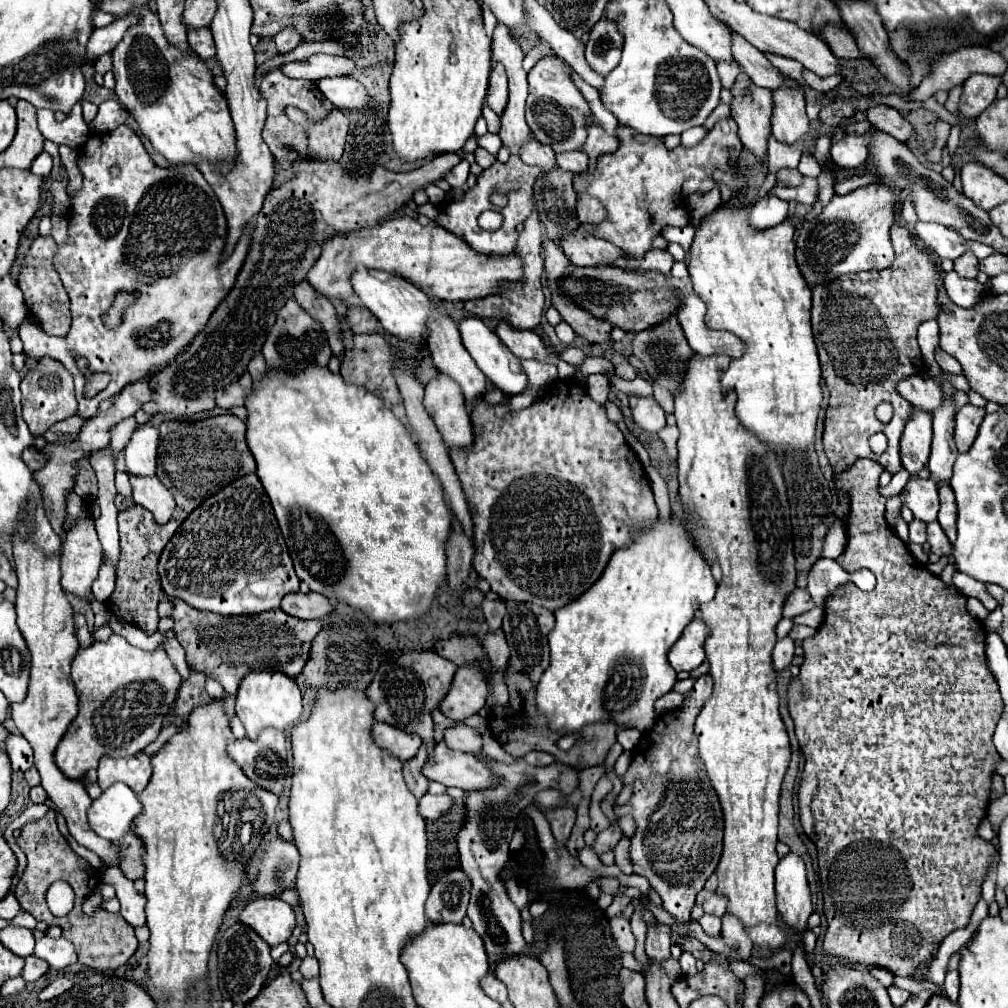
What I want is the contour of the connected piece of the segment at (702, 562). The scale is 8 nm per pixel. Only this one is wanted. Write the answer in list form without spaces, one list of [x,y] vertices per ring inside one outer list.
[[[673,514],[667,520],[657,518],[653,526],[639,532],[629,546],[617,550],[613,558],[609,558],[605,574],[601,574],[587,594],[555,610],[555,626],[549,632],[551,666],[537,686],[537,708],[549,718],[551,730],[577,732],[601,720],[615,720],[639,732],[649,730],[657,718],[653,708],[655,700],[671,692],[679,680],[667,662],[667,652],[695,618],[701,602],[713,600],[715,590],[717,582],[711,574],[711,564],[697,548],[689,530]]]

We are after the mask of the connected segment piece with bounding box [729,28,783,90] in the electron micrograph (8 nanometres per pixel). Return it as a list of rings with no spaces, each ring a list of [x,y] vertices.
[[[731,28],[729,32],[731,32],[733,58],[737,58],[737,62],[751,76],[751,80],[763,88],[771,88],[771,90],[779,88],[783,84],[783,76],[779,74],[777,68],[773,68],[773,64],[765,58],[765,54],[759,52],[755,46],[751,46],[745,38],[741,38]]]

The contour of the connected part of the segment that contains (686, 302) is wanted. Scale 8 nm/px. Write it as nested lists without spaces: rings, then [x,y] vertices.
[[[683,294],[683,306],[677,312],[677,320],[685,332],[689,346],[701,354],[727,354],[731,358],[741,358],[745,352],[745,344],[739,336],[729,334],[727,330],[709,330],[705,326],[705,303],[693,294]]]

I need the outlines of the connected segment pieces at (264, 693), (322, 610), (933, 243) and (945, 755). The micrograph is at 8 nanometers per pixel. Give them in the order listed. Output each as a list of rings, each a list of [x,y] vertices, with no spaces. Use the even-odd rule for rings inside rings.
[[[263,670],[263,672],[249,672],[237,690],[237,716],[241,718],[247,736],[257,738],[257,734],[265,726],[273,726],[277,730],[287,730],[299,722],[301,716],[301,690],[293,678],[283,672]]]
[[[291,592],[281,600],[281,610],[301,620],[315,620],[329,614],[331,602],[317,592],[309,592],[309,594]]]
[[[917,222],[915,224],[917,238],[923,240],[927,248],[931,248],[939,258],[959,258],[963,252],[972,251],[979,260],[995,253],[995,250],[978,241],[963,240],[955,230],[941,226],[941,224],[929,224],[929,222]]]
[[[869,458],[857,460],[843,474],[835,474],[833,482],[837,490],[843,490],[849,496],[849,516],[847,516],[847,546],[843,554],[837,558],[837,564],[845,572],[855,572],[861,568],[869,568],[877,576],[877,586],[871,592],[859,590],[853,582],[839,586],[825,600],[825,618],[817,632],[803,640],[805,660],[801,664],[801,674],[789,686],[789,712],[795,722],[795,734],[799,746],[805,754],[805,770],[799,784],[799,818],[803,832],[815,840],[817,860],[819,860],[819,876],[823,886],[825,900],[825,918],[827,918],[827,934],[823,940],[825,952],[837,958],[845,958],[851,964],[875,964],[883,966],[895,976],[909,976],[917,970],[919,964],[927,962],[933,952],[939,948],[941,940],[957,928],[965,928],[973,906],[981,894],[981,882],[989,870],[989,862],[993,860],[995,846],[993,842],[985,842],[977,834],[979,822],[985,818],[989,804],[989,786],[995,774],[995,766],[1001,760],[991,738],[997,726],[997,720],[1003,712],[1003,700],[999,694],[999,686],[995,676],[987,666],[985,656],[985,628],[983,622],[973,618],[967,612],[967,596],[963,596],[955,586],[947,586],[939,576],[931,574],[927,566],[919,564],[905,542],[889,528],[885,520],[885,498],[879,494],[879,476],[885,468]],[[807,690],[809,698],[803,698],[801,692]]]

